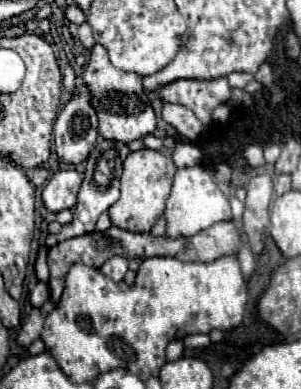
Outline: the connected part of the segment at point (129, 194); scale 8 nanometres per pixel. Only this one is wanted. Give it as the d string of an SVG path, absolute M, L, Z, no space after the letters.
M142 148L138 152L130 152L124 160L122 170L122 194L118 202L114 202L108 210L110 220L114 226L128 230L128 232L150 232L154 222L164 214L166 200L170 196L172 178L174 178L174 162L172 158L164 156L162 152Z

